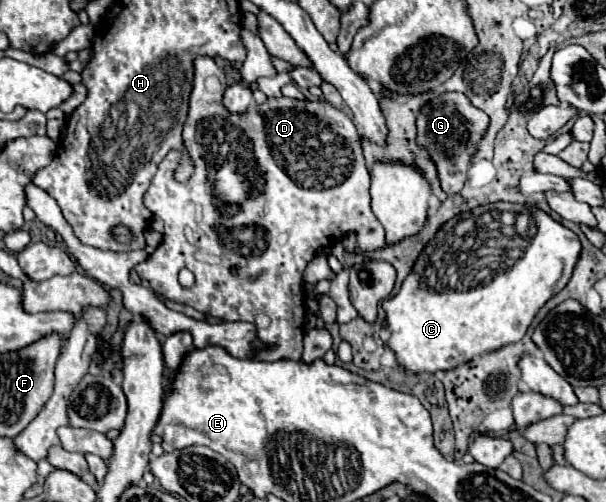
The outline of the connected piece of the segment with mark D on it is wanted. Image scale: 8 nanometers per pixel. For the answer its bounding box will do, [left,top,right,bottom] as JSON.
[135,58,385,360]

